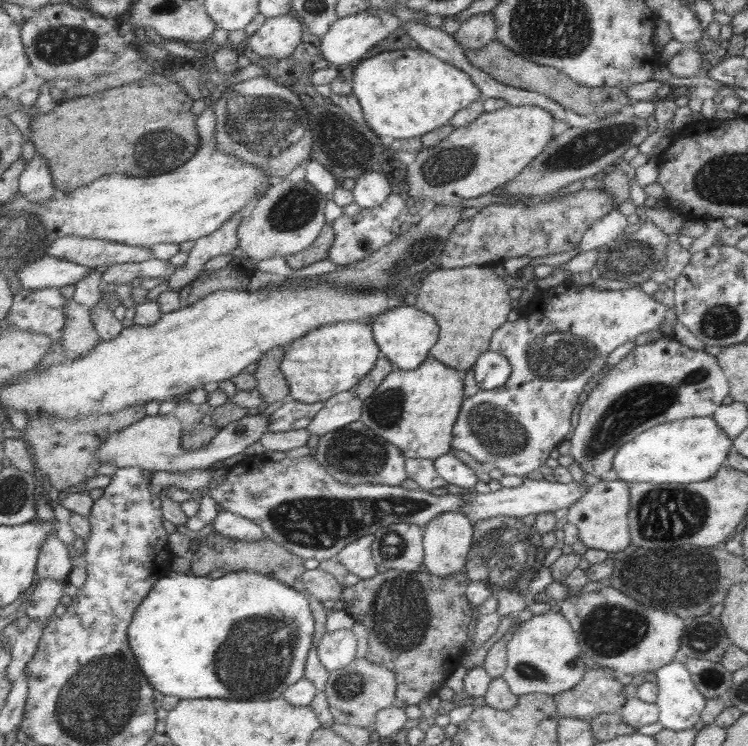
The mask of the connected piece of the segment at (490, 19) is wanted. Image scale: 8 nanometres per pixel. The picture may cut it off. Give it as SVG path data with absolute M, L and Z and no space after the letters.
M493 11L476 14L467 20L454 35L464 49L482 49L499 39L498 21Z

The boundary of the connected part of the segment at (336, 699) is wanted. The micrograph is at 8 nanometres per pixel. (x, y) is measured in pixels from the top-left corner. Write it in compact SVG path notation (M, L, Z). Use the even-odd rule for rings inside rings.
M367 657L357 658L346 668L332 671L326 684L326 695L337 722L370 728L377 723L379 712L397 704L399 682L397 674L388 666L370 662Z

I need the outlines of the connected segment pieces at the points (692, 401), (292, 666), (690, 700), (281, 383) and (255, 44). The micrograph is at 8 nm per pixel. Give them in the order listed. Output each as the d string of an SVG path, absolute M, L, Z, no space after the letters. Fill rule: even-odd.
M658 339L636 345L617 365L601 376L587 401L580 407L577 413L579 423L570 437L572 446L569 454L584 468L587 476L607 480L615 473L615 458L622 445L656 425L682 418L712 416L728 395L729 382L716 356L692 349L676 340Z
M238 571L201 577L192 573L172 572L162 578L150 591L144 604L138 608L138 614L130 625L131 647L147 673L154 688L164 695L180 696L186 699L228 698L234 701L271 701L284 696L284 693L306 676L306 664L310 650L314 646L317 634L317 621L312 611L312 598L298 587L290 586L277 578L261 572Z
M678 657L655 670L658 685L658 726L670 730L691 729L706 706L707 699L694 686L690 673Z
M289 346L271 350L260 362L256 371L259 380L259 391L265 404L270 405L291 396L291 386L282 365Z
M296 14L267 19L265 25L246 43L262 57L286 59L292 57L305 38L305 24Z

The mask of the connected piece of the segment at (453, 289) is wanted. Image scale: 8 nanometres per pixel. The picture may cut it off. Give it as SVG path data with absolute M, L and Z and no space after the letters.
M495 264L474 265L462 269L435 267L417 290L415 305L433 314L441 326L441 340L432 349L431 356L458 370L475 368L479 358L491 350L497 330L508 322L515 307L510 296L510 285Z

